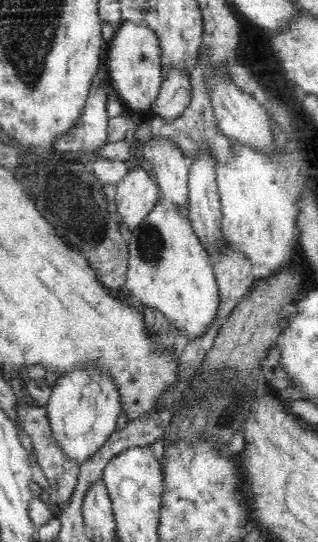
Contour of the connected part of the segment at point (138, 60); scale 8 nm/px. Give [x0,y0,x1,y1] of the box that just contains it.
[108,20,164,117]

